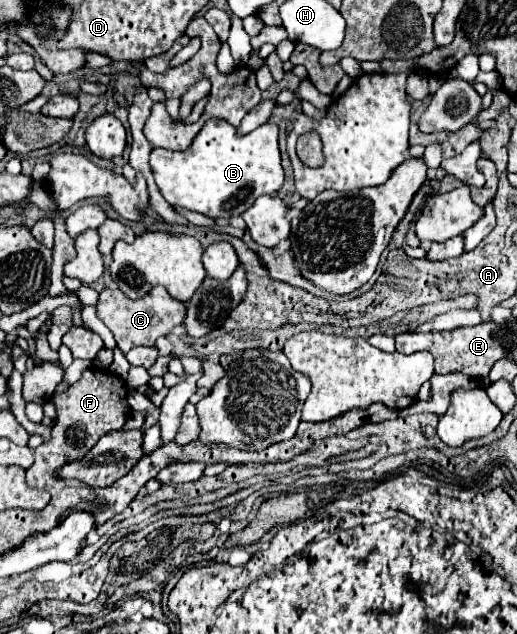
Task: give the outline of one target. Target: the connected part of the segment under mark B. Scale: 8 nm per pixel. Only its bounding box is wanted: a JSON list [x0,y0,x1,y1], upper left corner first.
[151,120,283,218]

